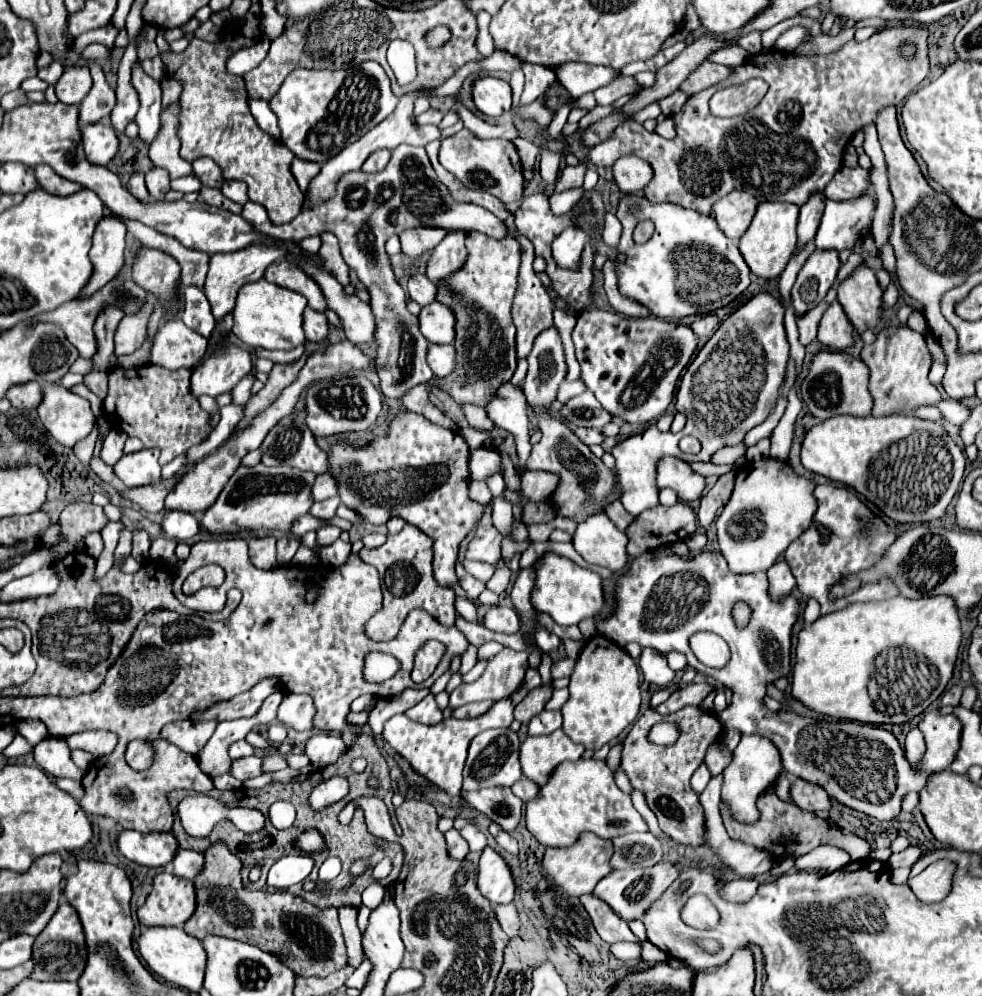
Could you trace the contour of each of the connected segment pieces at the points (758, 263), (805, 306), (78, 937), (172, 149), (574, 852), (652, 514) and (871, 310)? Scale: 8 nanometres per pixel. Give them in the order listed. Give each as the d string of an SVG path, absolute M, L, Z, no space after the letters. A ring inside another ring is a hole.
M763 202L759 204L751 226L743 234L739 242L739 250L751 268L753 274L761 278L777 278L785 270L793 250L797 248L797 218L799 206L789 202Z
M815 250L801 268L795 286L791 288L791 304L797 316L815 308L837 278L839 256L835 250Z
M61 904L55 916L51 918L49 926L37 936L33 946L33 962L35 972L33 980L79 980L79 976L85 970L87 962L87 944L85 934L81 930L81 920L77 918L77 910L73 910L69 904Z
M173 104L169 110L161 112L161 132L149 146L149 158L157 168L165 168L171 178L183 178L185 174L195 174L191 162L185 162L179 156L179 138L177 138L177 114L179 104Z
M585 832L585 834L581 834L581 838L573 846L547 848L545 858L543 858L543 868L563 892L579 898L583 894L591 894L593 888L597 886L597 882L601 878L605 878L605 874L611 872L611 866L609 866L611 856L613 856L611 840L603 840L591 832Z
M677 502L669 508L657 506L639 514L627 528L627 552L631 558L637 558L641 552L653 550L653 546L665 546L681 538L689 538L695 530L695 512L689 504Z
M865 264L859 266L845 282L839 284L837 292L839 292L839 298L837 298L839 304L843 306L847 318L851 320L851 324L855 326L855 330L857 330L859 334L863 334L865 330L871 330L871 328L877 326L877 322L879 322L881 316L883 316L883 300L881 300L883 290L881 290L881 286L877 284L877 278L875 278L875 272L873 272L873 270L869 270Z

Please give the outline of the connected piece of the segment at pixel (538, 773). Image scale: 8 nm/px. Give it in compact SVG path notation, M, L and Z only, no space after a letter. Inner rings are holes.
M555 730L549 736L529 736L521 744L521 768L527 778L543 786L561 762L579 760L583 752L585 746L569 740L563 730Z

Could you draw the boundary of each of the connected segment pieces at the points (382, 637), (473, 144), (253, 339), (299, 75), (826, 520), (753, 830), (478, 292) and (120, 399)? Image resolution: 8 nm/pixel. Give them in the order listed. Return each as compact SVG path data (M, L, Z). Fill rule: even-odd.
M407 524L397 536L389 536L389 540L381 548L375 548L375 550L363 548L359 556L367 564L377 568L381 578L381 590L383 590L383 608L365 626L365 632L369 638L377 642L393 640L399 634L407 614L419 606L431 612L441 624L447 624L447 626L455 624L455 592L439 586L433 580L433 572L431 572L433 540L421 530L417 530L417 526Z
M463 128L455 136L443 138L439 150L439 162L469 188L487 190L503 204L517 202L523 198L523 166L517 148L509 140L501 140L501 138L481 140L475 134L471 134L467 128Z
M265 278L247 284L237 294L237 304L233 310L235 324L233 334L243 340L249 348L265 348L265 350L293 350L295 346L305 346L303 332L303 310L307 308L307 300L291 290L269 284Z
M363 62L363 84L361 74L349 74L345 70L329 72L329 70L295 70L291 72L281 90L273 96L269 102L271 110L279 118L281 128L281 140L283 144L301 160L323 164L331 160L335 154L339 154L347 144L359 140L363 134L367 134L371 128L375 128L379 122L383 122L397 106L399 98L391 92L389 76L377 62Z
M819 484L813 492L817 500L817 512L813 516L813 526L797 538L797 542L791 542L785 560L791 566L791 572L797 580L797 588L805 598L815 598L821 604L821 614L829 614L835 610L845 608L853 602L877 602L877 600L889 600L897 596L897 586L889 580L873 582L867 586L861 586L857 592L853 592L847 598L829 598L829 592L835 584L839 584L845 576L873 566L885 552L887 546L891 546L897 538L895 532L887 528L887 524L875 516L849 488L835 486L835 484ZM819 526L827 526L831 530L829 544L819 542Z
M769 790L767 794L763 794L757 800L759 820L753 822L753 824L743 824L743 822L735 820L723 800L721 800L719 808L721 808L721 814L723 814L725 828L727 828L727 832L733 840L741 840L745 844L753 844L753 846L759 846L761 850L769 850L769 852L775 852L775 854L781 854L781 856L797 858L797 856L813 850L821 844L833 844L833 846L839 846L843 850L847 850L851 860L863 860L871 852L871 848L867 846L867 842L863 838L859 838L855 834L843 834L841 828L831 818L821 820L811 812L805 812L805 810L799 810L797 806L793 806L793 804L781 802L773 790ZM775 842L779 842L779 848L771 848Z
M469 232L467 234L467 250L469 258L465 266L449 276L445 282L437 284L439 294L437 300L447 304L455 318L457 318L457 338L455 338L455 350L457 350L457 366L447 378L433 378L427 384L429 386L439 386L447 390L457 402L471 402L477 406L485 406L495 390L509 382L513 376L513 370L517 366L517 356L515 356L515 326L511 320L511 296L515 296L517 290L517 274L519 274L519 264L521 264L521 244L513 238L507 236L505 240L493 240L481 232Z
M145 364L131 370L115 366L109 370L109 394L103 402L107 420L113 424L113 428L119 428L129 436L139 438L145 444L145 448L159 448L161 466L183 454L187 448L201 444L209 436L209 414L189 394L189 378L191 370L165 370L155 364Z

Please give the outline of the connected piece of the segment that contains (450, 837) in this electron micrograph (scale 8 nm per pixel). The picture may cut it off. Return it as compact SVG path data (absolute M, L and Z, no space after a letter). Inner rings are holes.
M451 828L451 830L445 834L445 838L447 838L449 854L451 854L453 858L465 858L465 856L467 856L467 850L469 850L469 846L467 846L465 838L461 838L459 830Z

